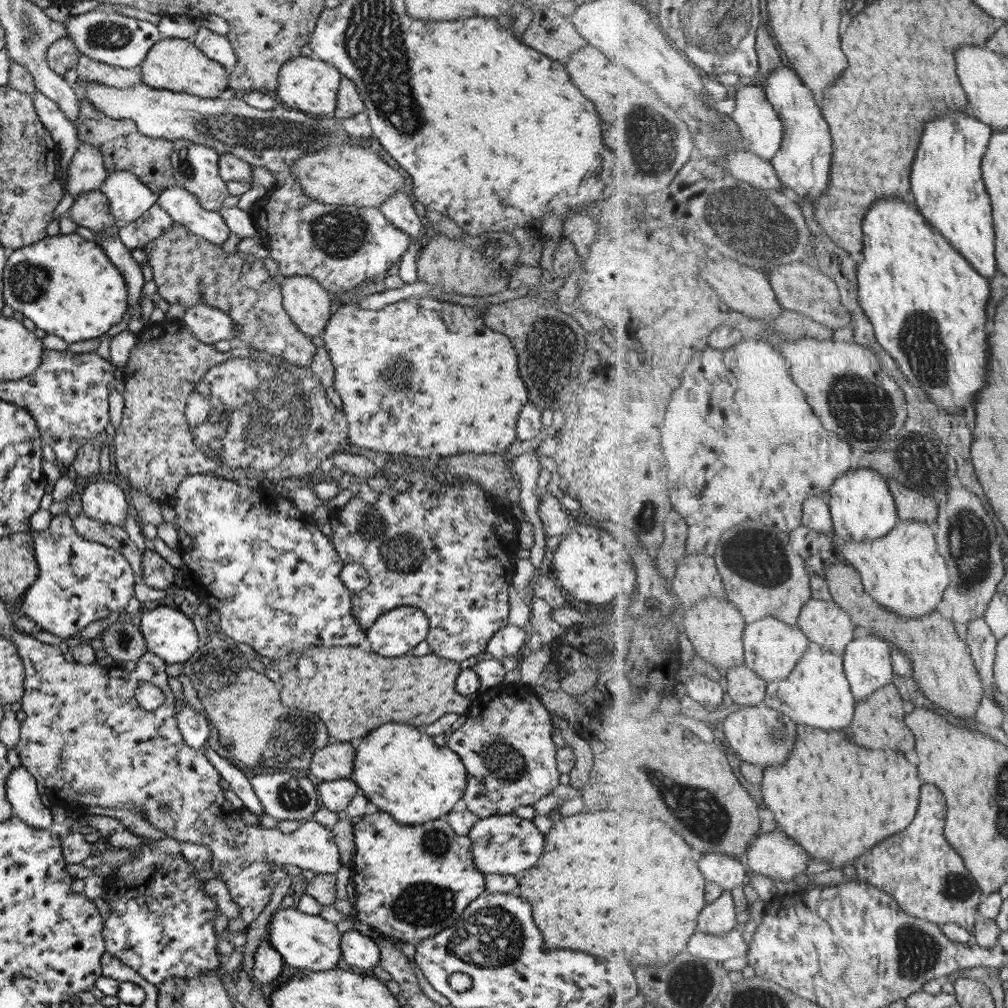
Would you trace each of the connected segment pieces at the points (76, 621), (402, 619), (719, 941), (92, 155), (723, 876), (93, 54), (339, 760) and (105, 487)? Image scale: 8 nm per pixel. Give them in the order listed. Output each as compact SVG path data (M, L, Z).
M64 514L51 517L43 531L30 527L25 531L32 538L38 575L22 594L18 605L4 602L8 612L17 617L25 616L41 631L61 638L61 647L64 649L78 641L75 634L90 622L105 618L113 610L122 615L127 600L133 597L133 572L123 555L115 549L79 536L72 520Z
M395 607L380 614L365 630L369 650L379 656L401 656L425 640L427 616L415 607Z
M733 929L729 934L705 934L697 931L687 942L685 950L703 960L715 960L723 963L738 957L748 957L750 945L745 943L743 930Z
M77 140L77 143L77 151L73 153L66 171L66 191L72 197L98 190L108 174L99 149L83 143L83 140Z
M721 853L702 854L697 864L708 882L715 882L723 891L745 887L750 871L744 858L731 857Z
M91 10L65 20L66 34L80 54L91 60L117 68L131 69L139 65L147 51L161 39L156 24L119 14L105 14Z
M329 744L316 750L305 773L315 782L349 779L353 766L351 744Z
M96 478L78 492L82 512L93 520L122 527L125 515L132 512L123 485L117 486L111 481L103 482Z

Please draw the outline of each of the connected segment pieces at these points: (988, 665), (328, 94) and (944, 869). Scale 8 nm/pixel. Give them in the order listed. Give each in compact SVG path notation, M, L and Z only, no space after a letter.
M980 616L969 623L966 643L970 646L975 666L978 667L978 675L982 678L984 696L993 703L995 703L996 690L999 691L994 675L998 641L991 627L987 625L985 617Z
M312 56L287 59L279 69L278 85L273 93L280 105L313 115L328 116L336 107L336 94L342 74L330 64Z
M933 784L921 785L921 798L919 798L919 814L915 816L915 822L902 832L896 833L891 838L879 842L875 850L869 850L853 862L853 868L857 874L857 880L870 883L872 886L886 891L898 900L898 904L905 914L934 922L940 926L947 923L957 923L965 926L973 934L976 929L976 921L979 916L979 906L982 905L984 895L979 887L977 879L967 869L963 858L955 851L946 838L945 826L948 817L948 804L946 795Z

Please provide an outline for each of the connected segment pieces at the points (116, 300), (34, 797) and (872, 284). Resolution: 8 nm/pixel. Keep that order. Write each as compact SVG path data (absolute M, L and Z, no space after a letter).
M75 232L45 236L29 246L7 250L1 278L5 306L21 312L23 317L33 320L39 330L61 338L67 345L106 334L126 312L127 289L124 278L97 243L83 239Z
M23 767L10 770L4 780L4 794L10 802L12 818L19 819L33 830L53 829L51 813L39 799L37 781Z
M887 197L880 198L867 212L865 221L863 221L863 242L865 242L865 249L862 250L862 256L860 263L857 267L857 276L858 276L858 284L859 287L859 300L860 305L864 308L865 314L870 318L870 321L873 323L874 331L876 334L876 339L881 344L881 347L899 364L899 368L906 379L909 381L909 386L912 388L917 388L921 391L927 391L929 396L932 398L933 404L937 404L939 409L945 410L945 412L949 412L949 414L963 414L971 404L975 404L975 396L977 396L977 392L979 390L983 390L985 388L985 382L987 382L987 360L989 360L989 334L991 330L991 322L987 322L989 318L987 318L987 305L989 302L989 298L991 298L991 287L988 278L979 274L978 270L975 270L975 267L967 260L940 232L937 230L929 221L923 216L922 211L919 210L919 207L916 205L912 199L902 199L899 197Z

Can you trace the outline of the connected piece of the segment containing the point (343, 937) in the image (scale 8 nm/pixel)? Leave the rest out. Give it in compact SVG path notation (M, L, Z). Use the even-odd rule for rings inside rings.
M355 929L340 934L339 948L341 959L354 971L370 973L379 964L376 942Z

